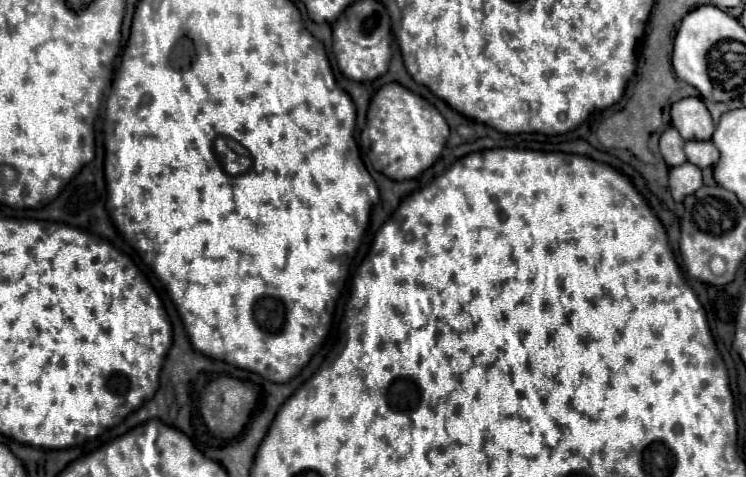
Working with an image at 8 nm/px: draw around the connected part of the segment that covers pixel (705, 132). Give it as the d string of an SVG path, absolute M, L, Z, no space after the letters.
M684 97L670 109L672 125L688 139L710 139L714 133L712 117L700 97Z

